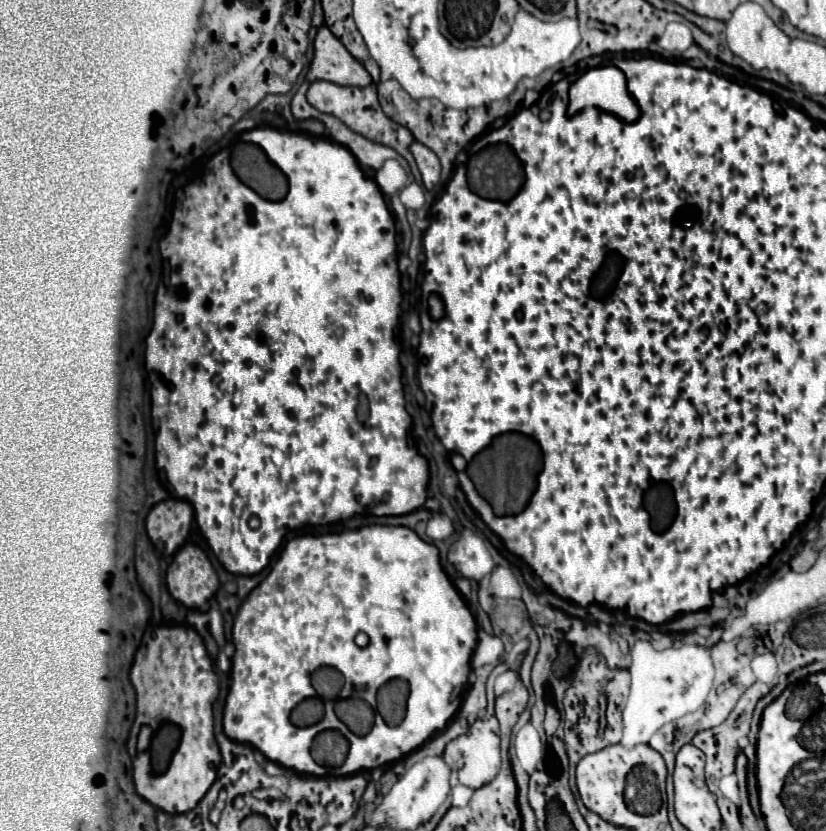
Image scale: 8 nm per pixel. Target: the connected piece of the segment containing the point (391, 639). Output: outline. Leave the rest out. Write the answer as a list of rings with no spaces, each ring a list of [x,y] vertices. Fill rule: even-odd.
[[[366,525],[358,531],[290,539],[270,575],[254,587],[242,603],[234,621],[234,647],[232,685],[224,707],[224,733],[232,741],[254,745],[270,761],[288,769],[324,777],[328,771],[314,763],[311,744],[318,733],[326,729],[338,730],[350,741],[350,751],[342,767],[331,769],[329,774],[342,777],[398,761],[421,747],[436,732],[444,730],[448,719],[459,710],[462,689],[467,687],[470,661],[476,647],[476,621],[442,569],[436,545],[426,543],[408,527]],[[358,631],[370,637],[364,649],[354,643]],[[320,665],[334,665],[346,677],[344,697],[362,697],[372,707],[376,705],[378,689],[388,679],[408,681],[410,697],[404,721],[398,727],[388,727],[376,713],[370,733],[358,737],[335,715],[335,702],[327,701],[322,721],[304,728],[292,725],[290,711],[296,703],[316,695],[310,685],[310,673]]]

